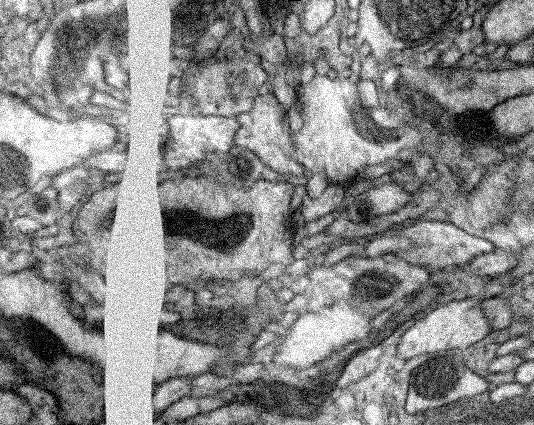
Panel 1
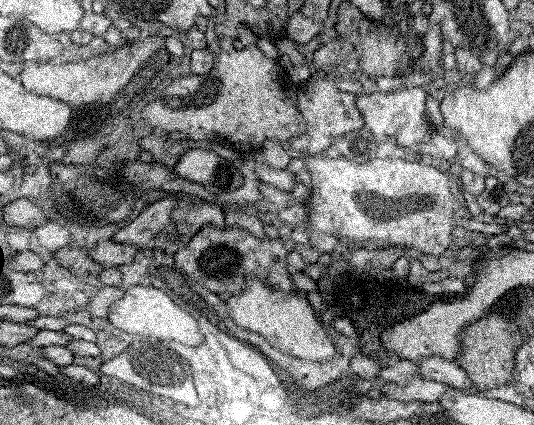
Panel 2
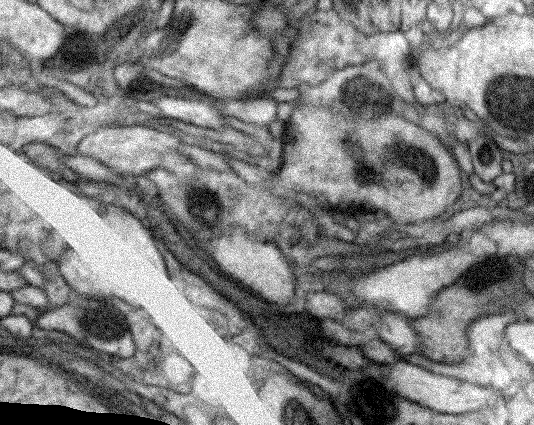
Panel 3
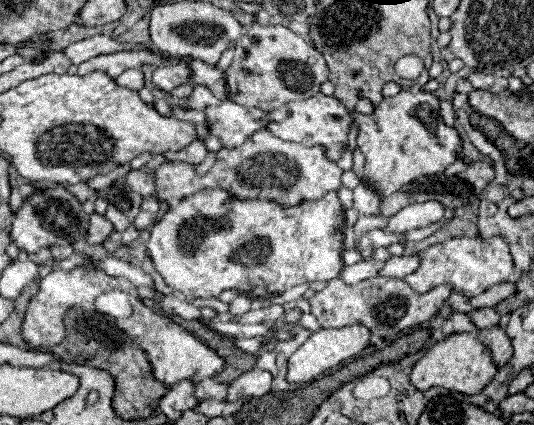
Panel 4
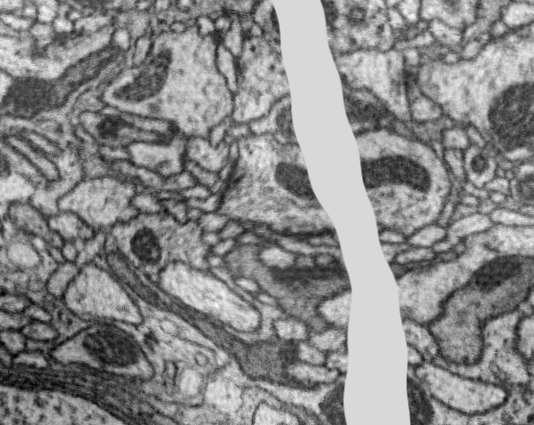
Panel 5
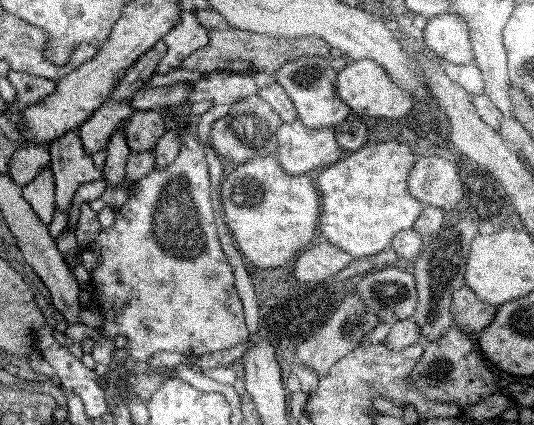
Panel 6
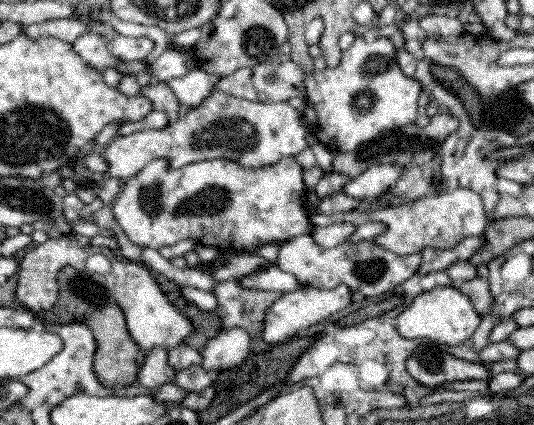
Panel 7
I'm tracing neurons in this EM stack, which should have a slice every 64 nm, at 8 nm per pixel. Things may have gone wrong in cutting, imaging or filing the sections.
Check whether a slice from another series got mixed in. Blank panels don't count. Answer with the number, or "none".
6

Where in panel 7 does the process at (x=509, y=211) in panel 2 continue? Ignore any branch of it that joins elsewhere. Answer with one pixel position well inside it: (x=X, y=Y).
(x=73, y=203)

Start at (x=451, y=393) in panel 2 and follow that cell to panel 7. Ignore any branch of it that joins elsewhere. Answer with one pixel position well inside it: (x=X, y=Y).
(x=110, y=416)

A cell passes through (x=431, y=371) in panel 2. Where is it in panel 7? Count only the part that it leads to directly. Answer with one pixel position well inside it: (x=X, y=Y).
(x=158, y=369)

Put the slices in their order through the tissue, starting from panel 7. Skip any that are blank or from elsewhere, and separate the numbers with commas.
7, 4, 3, 5, 1, 2

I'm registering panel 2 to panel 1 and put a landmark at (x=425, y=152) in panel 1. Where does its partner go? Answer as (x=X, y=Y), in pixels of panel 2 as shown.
(x=146, y=131)

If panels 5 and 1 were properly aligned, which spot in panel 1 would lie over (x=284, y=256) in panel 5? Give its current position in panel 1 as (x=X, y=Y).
(x=241, y=308)

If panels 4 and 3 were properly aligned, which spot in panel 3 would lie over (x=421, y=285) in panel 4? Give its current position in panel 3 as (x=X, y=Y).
(x=184, y=175)

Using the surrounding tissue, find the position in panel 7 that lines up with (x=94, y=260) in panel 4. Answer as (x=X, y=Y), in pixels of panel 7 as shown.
(x=76, y=230)

